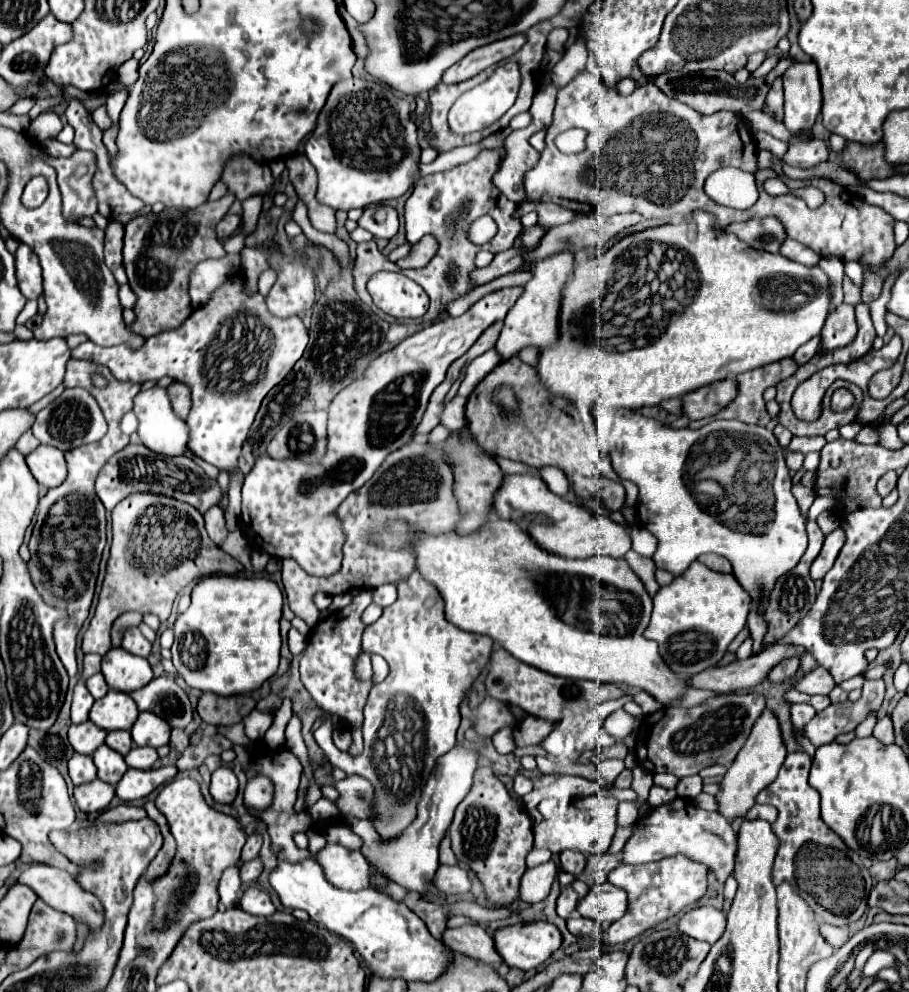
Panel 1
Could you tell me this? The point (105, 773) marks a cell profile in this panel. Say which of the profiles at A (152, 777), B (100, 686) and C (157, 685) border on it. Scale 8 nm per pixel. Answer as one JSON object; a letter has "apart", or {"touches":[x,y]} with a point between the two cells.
{"A":{"touches":[122,776]},"B":"apart","C":"apart"}

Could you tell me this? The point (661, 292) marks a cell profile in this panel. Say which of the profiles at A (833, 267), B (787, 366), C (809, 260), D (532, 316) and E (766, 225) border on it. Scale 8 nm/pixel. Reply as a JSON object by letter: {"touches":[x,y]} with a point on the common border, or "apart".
{"A":{"touches":[828,283]},"B":{"touches":[764,365]},"C":{"touches":[797,261]},"D":{"touches":[559,309]},"E":{"touches":[748,244]}}

